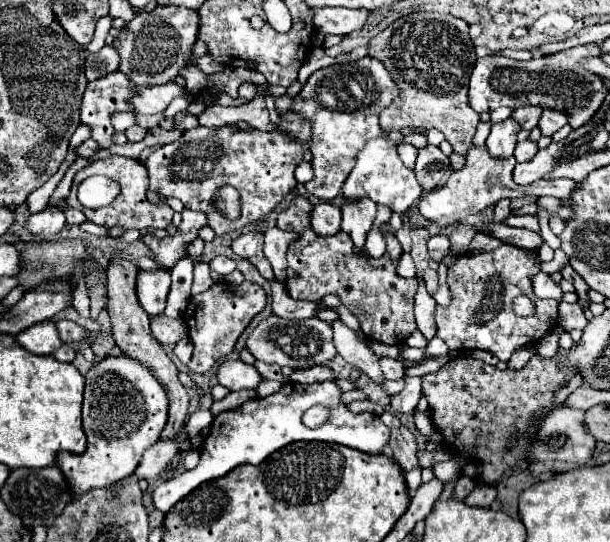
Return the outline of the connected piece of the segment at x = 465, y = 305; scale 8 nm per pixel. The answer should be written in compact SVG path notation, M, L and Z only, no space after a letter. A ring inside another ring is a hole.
M501 246L493 252L479 252L479 254L463 254L455 258L455 262L447 268L447 286L451 292L451 304L449 306L437 306L435 308L435 324L437 324L437 336L449 346L449 350L487 350L495 354L501 362L509 362L511 354L523 346L535 344L541 340L541 336L547 330L553 330L557 326L557 300L541 300L533 294L531 288L531 276L539 272L539 266L533 256L527 256L523 250L513 246ZM519 294L527 294L535 304L537 310L529 318L517 318L511 308L511 300Z

